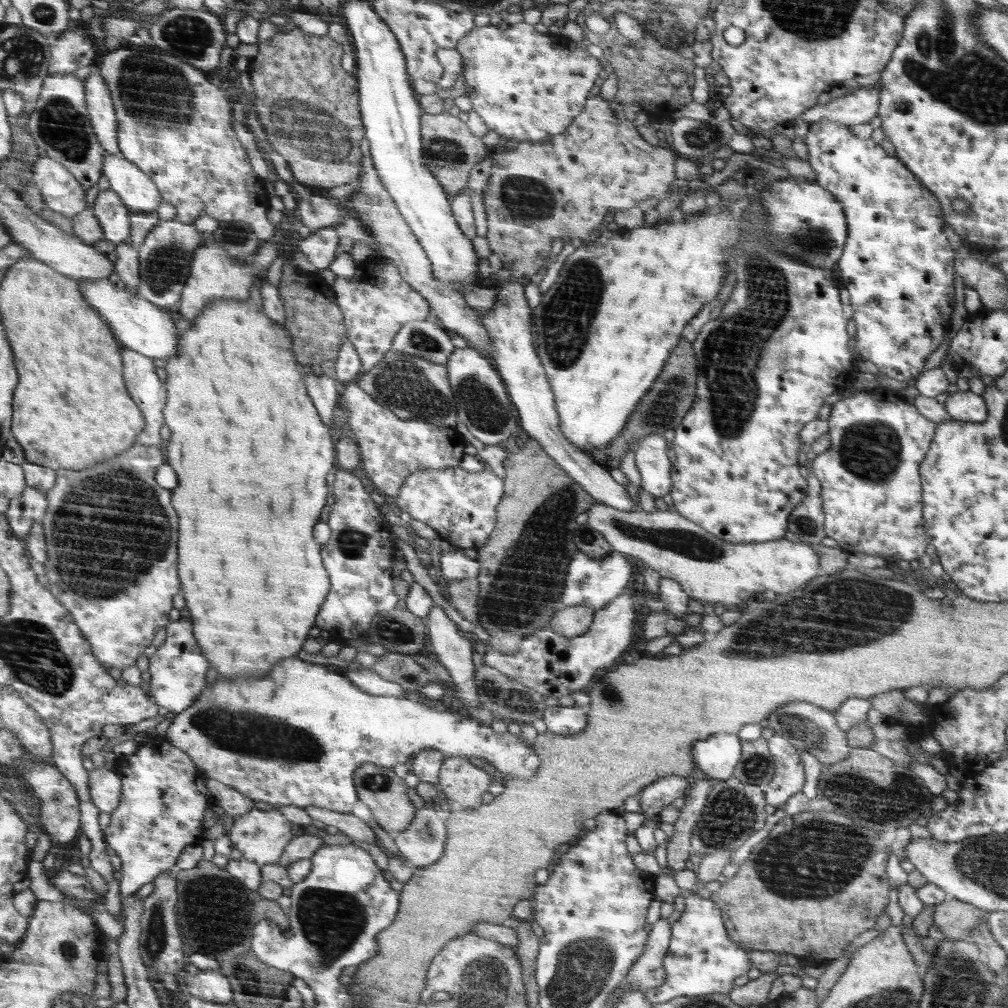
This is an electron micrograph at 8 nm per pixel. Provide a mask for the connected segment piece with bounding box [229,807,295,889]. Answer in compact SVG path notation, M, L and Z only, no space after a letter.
M254 807L246 812L246 814L237 816L236 822L231 828L229 838L233 842L233 847L240 850L242 857L255 862L260 867L261 878L263 880L274 881L279 886L282 886L282 888L292 889L295 882L290 880L287 868L278 864L284 847L294 838L291 833L291 826L292 822L278 808L261 810Z

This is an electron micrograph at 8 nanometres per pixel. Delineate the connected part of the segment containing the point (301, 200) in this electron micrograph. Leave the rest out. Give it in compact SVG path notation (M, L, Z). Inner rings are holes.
M311 194L310 197L297 197L296 216L304 226L312 231L332 227L341 220L341 209L336 202L326 202L320 194Z

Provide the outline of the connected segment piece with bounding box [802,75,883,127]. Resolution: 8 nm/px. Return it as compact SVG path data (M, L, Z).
M878 79L870 86L860 87L854 93L848 92L844 97L832 99L826 105L816 104L805 110L802 115L808 124L820 123L822 119L828 119L847 127L855 124L868 123L880 110L881 93L883 82Z

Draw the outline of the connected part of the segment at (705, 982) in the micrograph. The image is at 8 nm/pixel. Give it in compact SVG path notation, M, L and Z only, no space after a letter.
M686 896L686 906L681 914L674 916L671 927L671 940L663 967L667 972L665 983L650 989L650 1000L668 1002L677 996L702 996L712 993L728 995L735 987L738 976L750 970L747 950L742 950L728 940L728 932L722 924L722 914L716 902L702 896Z

